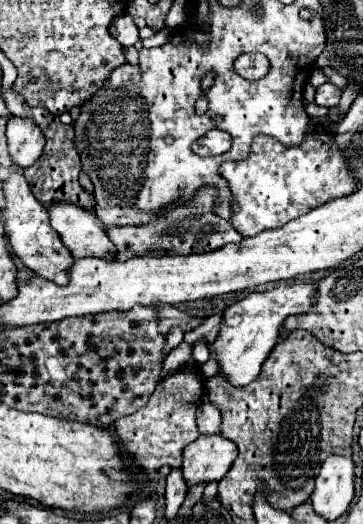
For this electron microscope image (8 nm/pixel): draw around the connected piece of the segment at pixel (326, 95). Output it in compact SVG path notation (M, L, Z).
M323 83L317 87L317 93L315 93L315 103L317 105L325 105L325 107L335 107L339 103L339 97L341 97L341 89L331 85L331 83Z

